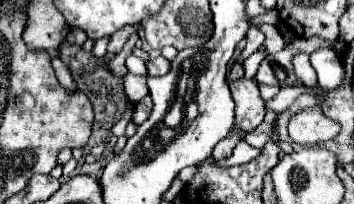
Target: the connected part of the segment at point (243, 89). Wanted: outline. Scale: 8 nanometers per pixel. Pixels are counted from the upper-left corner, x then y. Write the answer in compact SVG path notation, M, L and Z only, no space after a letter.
M239 79L231 83L231 93L235 99L235 123L245 133L255 131L265 117L265 103L259 95L255 79Z

